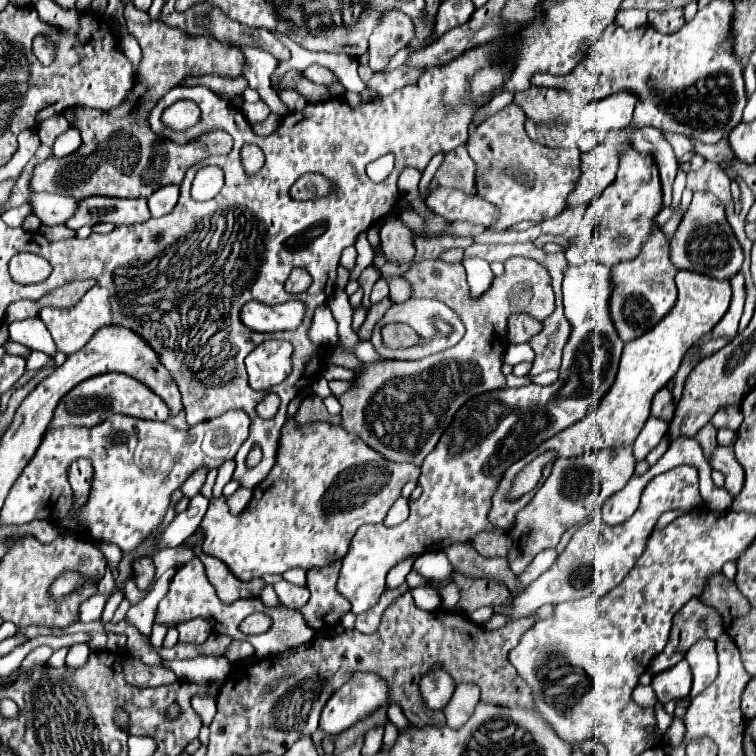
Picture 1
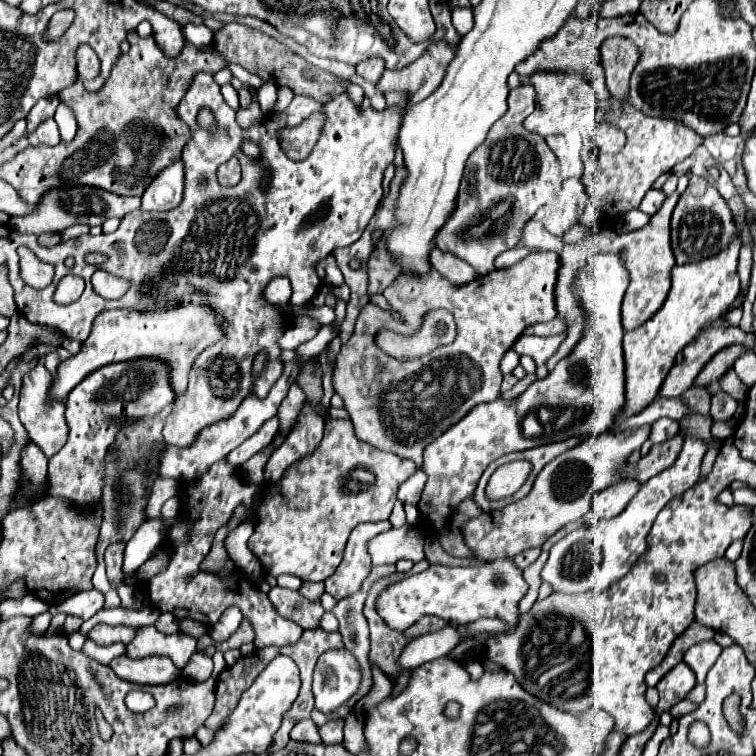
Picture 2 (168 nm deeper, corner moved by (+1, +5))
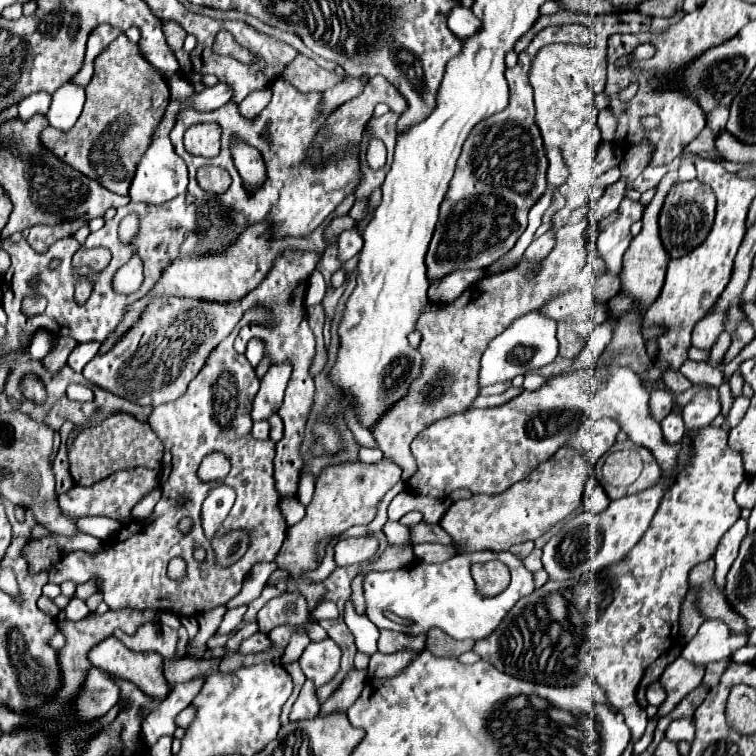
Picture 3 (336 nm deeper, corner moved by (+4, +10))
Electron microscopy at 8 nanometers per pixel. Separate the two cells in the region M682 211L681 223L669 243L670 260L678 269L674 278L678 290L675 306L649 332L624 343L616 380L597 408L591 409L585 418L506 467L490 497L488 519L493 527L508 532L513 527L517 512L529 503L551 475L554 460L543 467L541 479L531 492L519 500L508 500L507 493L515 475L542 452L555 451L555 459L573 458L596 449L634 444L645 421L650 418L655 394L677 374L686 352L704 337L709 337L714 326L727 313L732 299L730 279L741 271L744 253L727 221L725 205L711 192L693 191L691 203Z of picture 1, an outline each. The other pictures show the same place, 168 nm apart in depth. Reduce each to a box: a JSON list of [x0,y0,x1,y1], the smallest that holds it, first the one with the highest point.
[[670,191,743,279],[488,270,732,532]]

